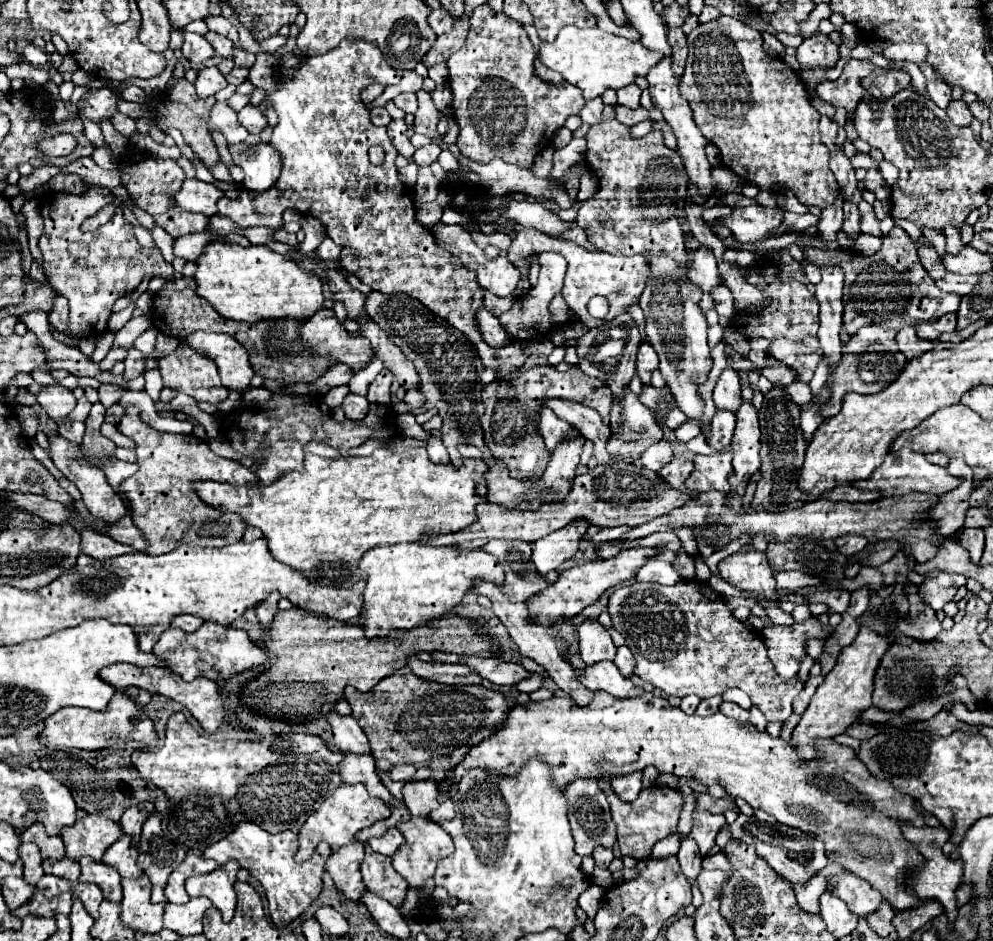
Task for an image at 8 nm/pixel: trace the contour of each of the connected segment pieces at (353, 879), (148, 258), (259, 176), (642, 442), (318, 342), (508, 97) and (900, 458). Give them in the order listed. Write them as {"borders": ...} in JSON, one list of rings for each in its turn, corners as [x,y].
{"borders":[[[[358,840],[334,850],[334,854],[326,862],[326,872],[330,874],[338,892],[352,902],[360,902],[366,886],[362,882],[360,864],[364,860],[364,846]]],[[[90,186],[82,196],[68,194],[68,192],[48,192],[40,198],[40,212],[44,218],[44,234],[40,236],[40,250],[44,254],[44,272],[48,274],[48,284],[54,288],[56,294],[62,294],[70,302],[70,330],[68,334],[78,338],[96,340],[106,332],[108,318],[112,314],[112,306],[116,298],[126,296],[128,292],[134,292],[144,276],[150,274],[150,270],[156,270],[156,276],[166,274],[168,268],[172,268],[156,248],[142,248],[132,232],[132,224],[124,220],[124,214],[118,212],[110,218],[108,224],[100,226],[96,232],[82,232],[80,224],[92,216],[96,210],[100,210],[104,204],[114,202],[114,196],[108,188],[102,186]]],[[[250,134],[246,142],[238,146],[228,146],[230,156],[236,166],[240,166],[246,174],[242,186],[250,192],[266,192],[274,186],[280,176],[282,160],[276,150],[272,150],[270,142],[262,142],[260,136]]],[[[628,388],[624,392],[622,406],[622,430],[618,436],[608,440],[608,450],[610,454],[614,454],[616,462],[632,464],[636,458],[640,458],[646,446],[652,446],[654,442],[662,440],[662,430],[656,424],[652,412],[642,406],[638,396]]],[[[320,310],[302,326],[302,340],[322,354],[324,358],[334,358],[348,364],[352,370],[360,370],[372,362],[374,352],[370,340],[360,334],[350,334],[342,322],[336,318],[334,310]]],[[[482,4],[472,12],[470,24],[472,28],[464,46],[456,50],[446,62],[450,70],[448,84],[452,90],[452,114],[458,122],[456,144],[464,156],[474,158],[478,162],[502,158],[508,164],[530,168],[534,164],[536,154],[548,144],[548,140],[552,140],[554,132],[564,126],[570,114],[578,114],[586,100],[582,98],[582,92],[568,82],[554,86],[536,76],[536,52],[532,48],[532,42],[526,30],[518,22],[508,18],[504,12],[494,12],[488,4]]],[[[902,448],[896,452],[890,452],[879,468],[877,468],[868,480],[858,480],[852,486],[860,490],[878,490],[882,496],[904,496],[908,492],[926,492],[934,496],[942,496],[954,488],[958,488],[962,478],[956,478],[946,472],[946,468],[930,464],[924,454],[912,452],[910,448]]]]}

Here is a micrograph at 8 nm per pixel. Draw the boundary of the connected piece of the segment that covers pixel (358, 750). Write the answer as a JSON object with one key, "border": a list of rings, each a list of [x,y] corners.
{"border":[[[334,710],[328,714],[328,722],[334,730],[334,746],[342,752],[352,754],[372,754],[370,742],[358,722],[352,716],[340,716]]]}

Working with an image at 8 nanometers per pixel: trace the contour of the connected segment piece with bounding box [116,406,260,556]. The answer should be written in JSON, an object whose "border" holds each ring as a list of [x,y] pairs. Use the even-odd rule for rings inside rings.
{"border":[[[134,406],[126,409],[126,414],[116,424],[116,428],[138,444],[138,472],[122,482],[122,492],[130,504],[130,516],[134,524],[148,540],[148,554],[168,554],[182,544],[198,548],[222,548],[242,540],[246,524],[242,524],[238,514],[206,506],[198,494],[194,494],[194,482],[218,480],[234,486],[260,482],[250,468],[214,454],[208,442],[196,438],[194,434],[166,434],[154,430],[142,422]]]}

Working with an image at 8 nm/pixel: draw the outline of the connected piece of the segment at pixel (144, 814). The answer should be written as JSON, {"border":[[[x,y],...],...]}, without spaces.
{"border":[[[142,802],[140,806],[134,806],[130,810],[126,810],[126,814],[120,820],[120,826],[124,830],[124,834],[130,834],[132,838],[138,838],[142,832],[142,824],[146,822],[146,818],[154,812],[154,804],[152,802]]]}

